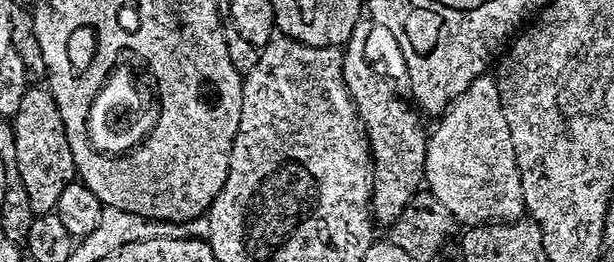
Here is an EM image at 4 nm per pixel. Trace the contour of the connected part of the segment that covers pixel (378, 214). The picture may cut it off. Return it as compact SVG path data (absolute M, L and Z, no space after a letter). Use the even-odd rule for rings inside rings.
M360 19L346 40L342 54L342 74L348 95L366 130L366 144L373 163L370 212L379 226L388 227L400 219L404 207L423 188L426 179L426 142L428 129L422 126L423 114L413 104L405 105L394 89L370 66L366 44L370 41L369 20Z

